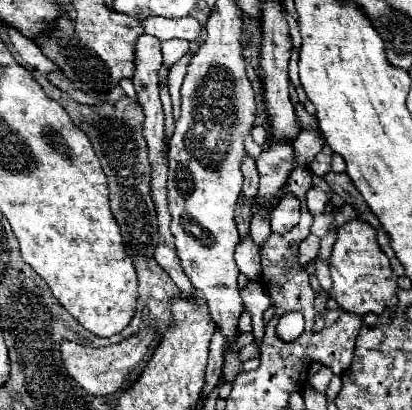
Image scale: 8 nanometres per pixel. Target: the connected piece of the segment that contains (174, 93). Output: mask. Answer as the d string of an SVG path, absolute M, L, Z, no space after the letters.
M189 54L183 56L177 64L171 66L169 76L167 76L169 78L169 94L171 94L171 100L173 100L173 116L175 116L175 120L179 118L179 104L181 104L179 90L181 90L181 84L183 84L183 78L185 78L189 62L191 62L191 56Z

